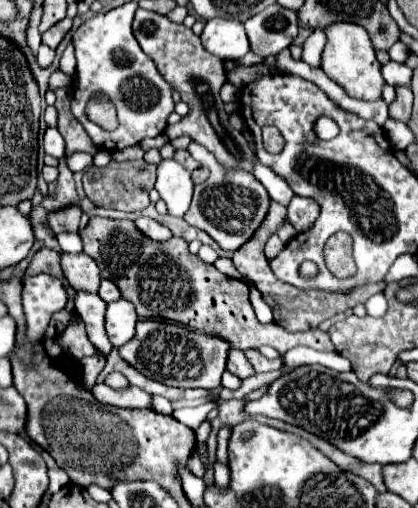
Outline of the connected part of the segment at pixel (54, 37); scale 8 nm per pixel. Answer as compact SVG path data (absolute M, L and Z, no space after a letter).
M65 17L65 19L61 19L59 23L55 23L49 31L45 31L41 37L43 37L43 43L47 43L51 49L57 49L57 45L61 43L61 39L71 31L71 27L73 27L73 19L69 19L69 17Z

